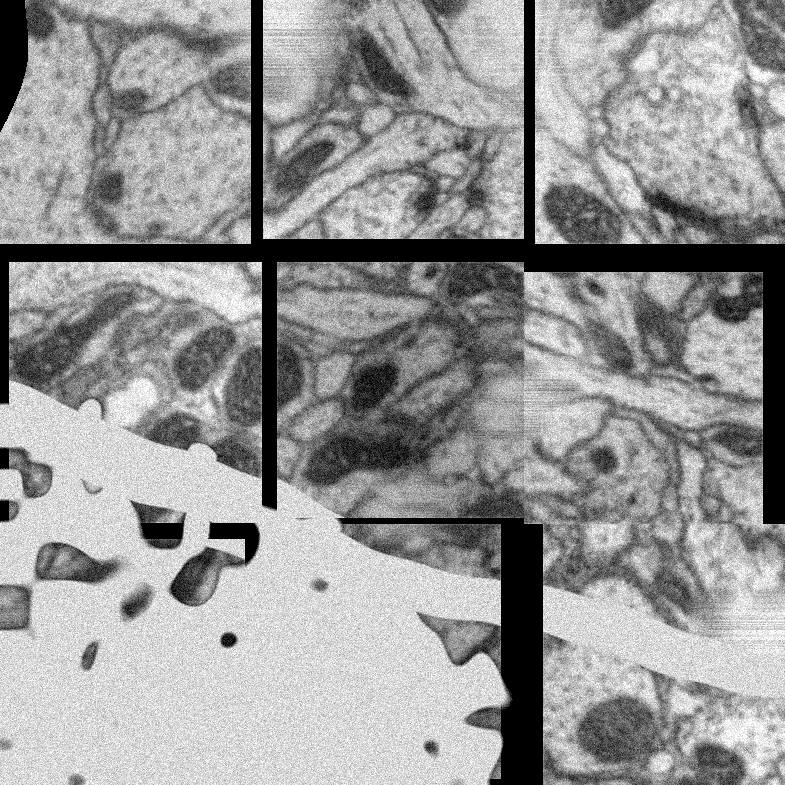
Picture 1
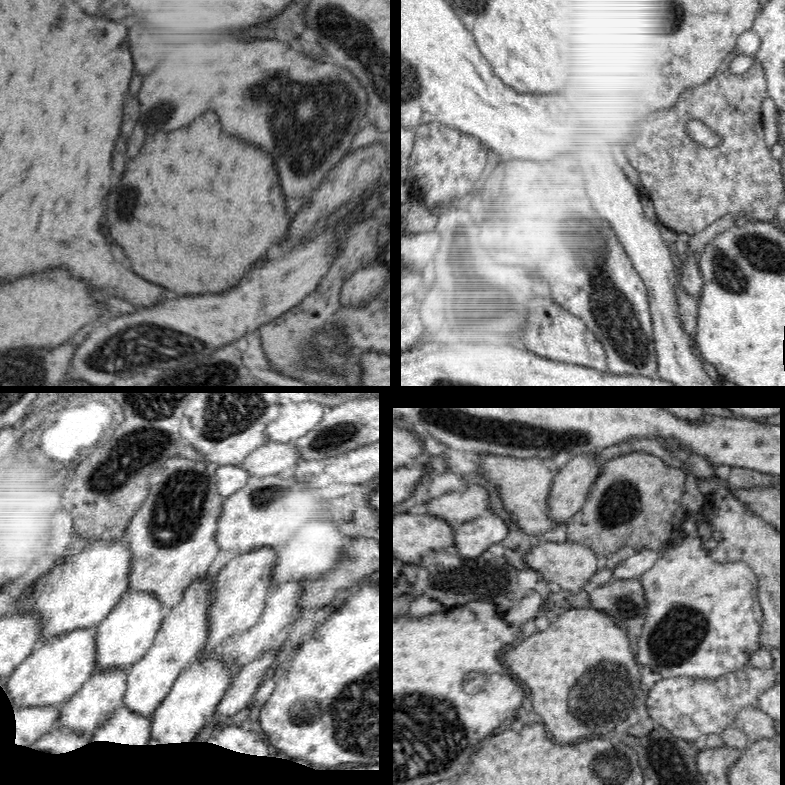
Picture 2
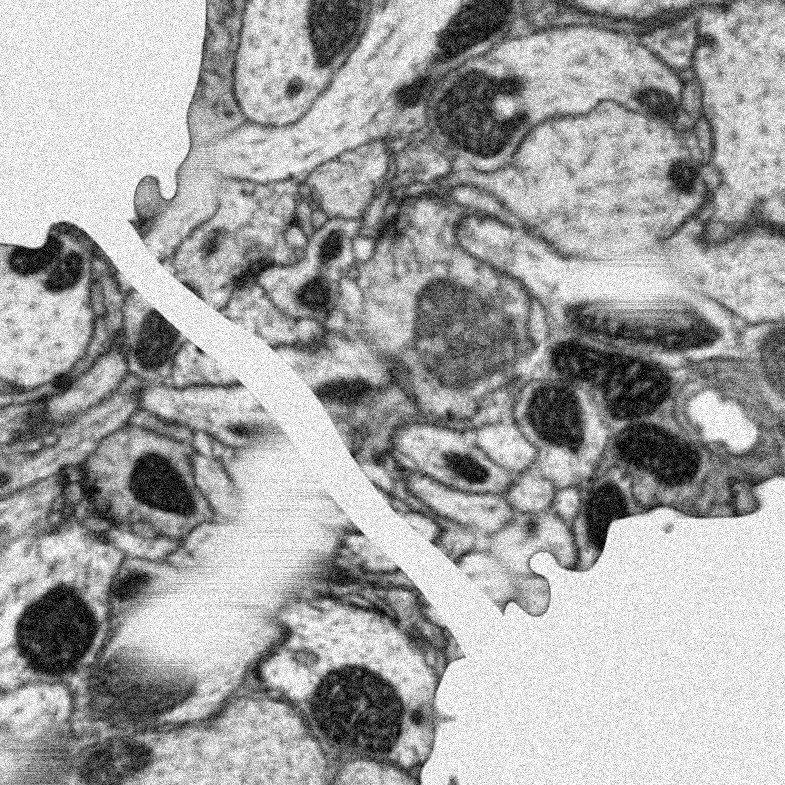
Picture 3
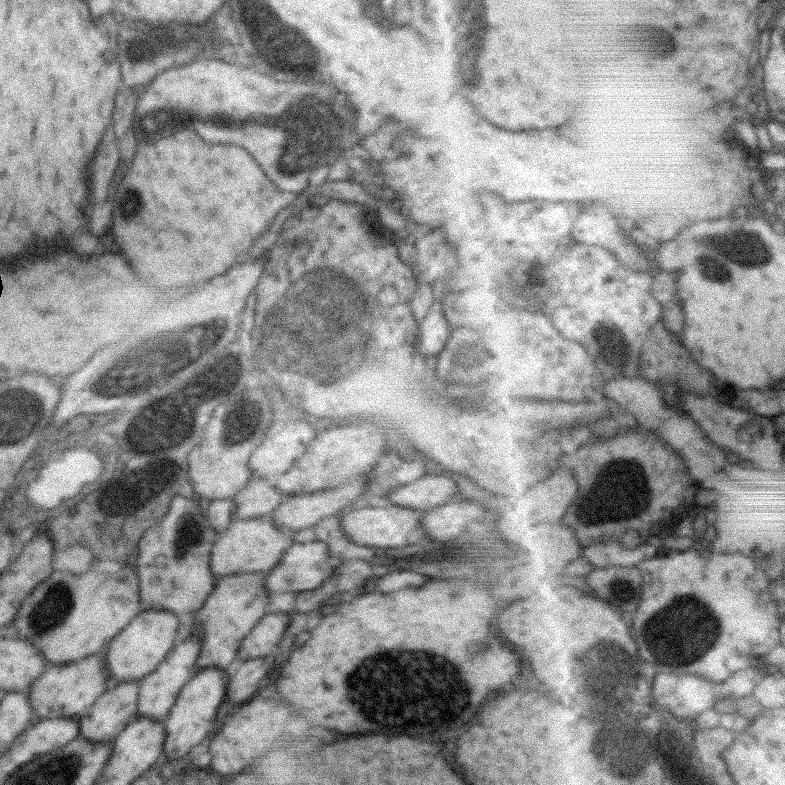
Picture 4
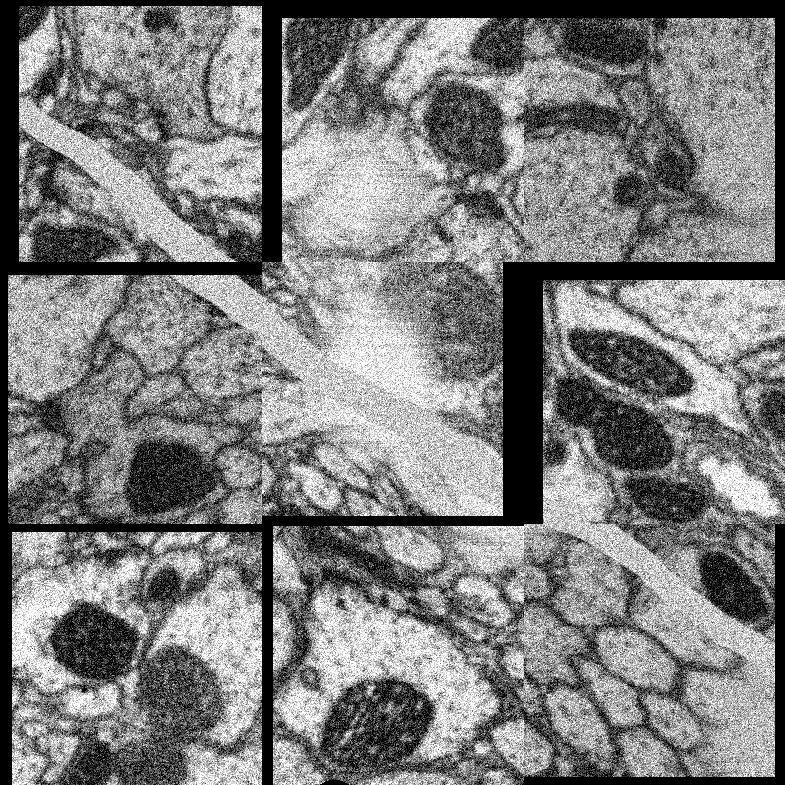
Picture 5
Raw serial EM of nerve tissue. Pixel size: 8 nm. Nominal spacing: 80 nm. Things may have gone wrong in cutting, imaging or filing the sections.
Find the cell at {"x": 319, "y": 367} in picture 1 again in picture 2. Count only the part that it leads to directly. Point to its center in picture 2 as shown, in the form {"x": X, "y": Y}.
{"x": 295, "y": 419}

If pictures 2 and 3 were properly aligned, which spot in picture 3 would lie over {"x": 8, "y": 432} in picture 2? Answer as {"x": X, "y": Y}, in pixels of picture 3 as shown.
{"x": 780, "y": 411}

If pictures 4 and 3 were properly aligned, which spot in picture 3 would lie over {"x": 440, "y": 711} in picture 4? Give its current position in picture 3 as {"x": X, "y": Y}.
{"x": 337, "y": 726}

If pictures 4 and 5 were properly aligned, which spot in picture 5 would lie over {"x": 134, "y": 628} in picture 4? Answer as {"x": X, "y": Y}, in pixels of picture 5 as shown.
{"x": 634, "y": 632}

